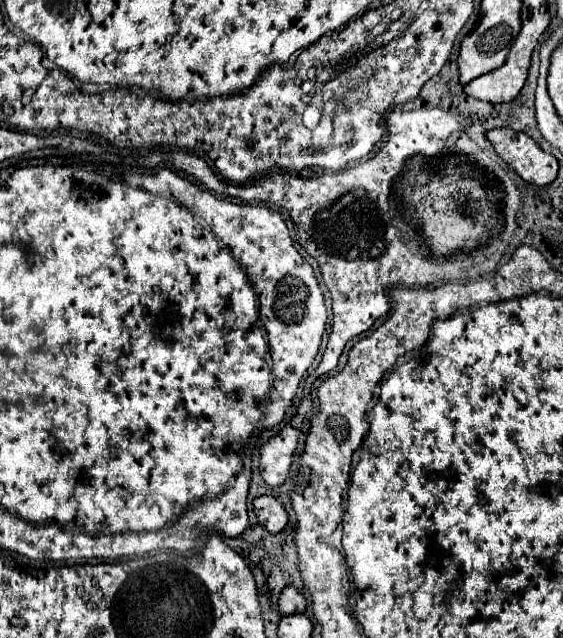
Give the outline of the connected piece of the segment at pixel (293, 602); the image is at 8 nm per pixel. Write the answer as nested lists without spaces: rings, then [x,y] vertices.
[[[285,587],[279,597],[279,613],[285,617],[303,611],[305,611],[305,597],[295,587]]]

